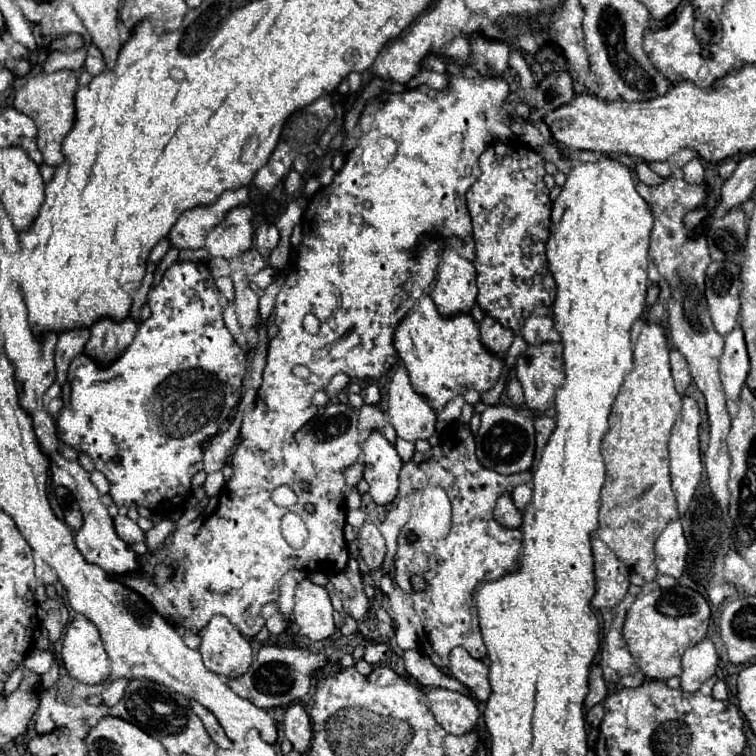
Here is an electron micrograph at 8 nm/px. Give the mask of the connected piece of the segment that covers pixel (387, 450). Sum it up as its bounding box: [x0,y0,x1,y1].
[362,431,403,505]

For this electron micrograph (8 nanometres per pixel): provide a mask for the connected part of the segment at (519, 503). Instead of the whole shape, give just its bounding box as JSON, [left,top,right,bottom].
[510,483,534,513]

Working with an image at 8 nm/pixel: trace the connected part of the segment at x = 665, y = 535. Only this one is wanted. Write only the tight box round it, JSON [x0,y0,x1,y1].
[656,521,686,579]

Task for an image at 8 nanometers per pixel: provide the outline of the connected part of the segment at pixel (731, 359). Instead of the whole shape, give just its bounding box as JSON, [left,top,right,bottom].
[720,327,748,399]

